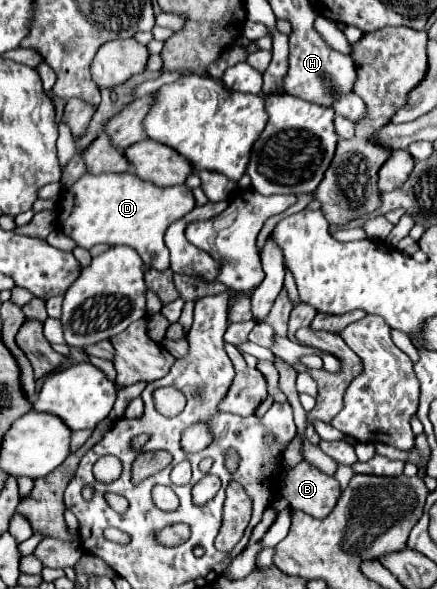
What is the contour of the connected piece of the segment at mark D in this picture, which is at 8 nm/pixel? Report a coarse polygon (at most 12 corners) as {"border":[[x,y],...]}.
{"border":[[85,173],[61,201],[79,247],[133,247],[169,269],[163,235],[195,207],[187,185]]}

